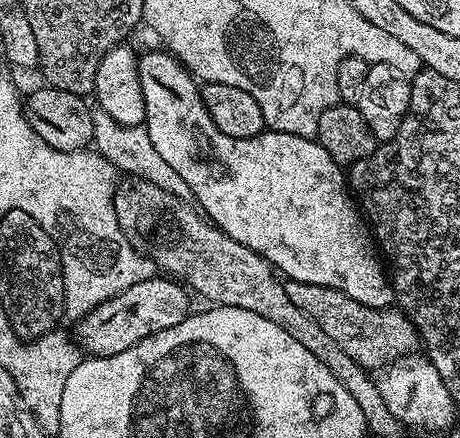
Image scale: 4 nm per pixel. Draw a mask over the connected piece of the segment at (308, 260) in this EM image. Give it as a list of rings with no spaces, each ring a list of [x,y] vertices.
[[[159,52],[148,53],[145,57],[143,54],[138,61],[144,125],[158,154],[170,163],[174,171],[178,171],[190,187],[203,216],[230,235],[230,239],[266,258],[287,280],[334,287],[350,295],[350,299],[358,299],[358,303],[366,307],[389,308],[394,301],[389,274],[380,266],[381,258],[370,240],[365,218],[350,192],[345,170],[337,161],[330,159],[330,151],[310,137],[265,131],[250,139],[234,139],[218,131],[218,127],[214,127],[214,119],[210,119],[210,111],[206,111],[202,103],[197,78],[171,53]]]

